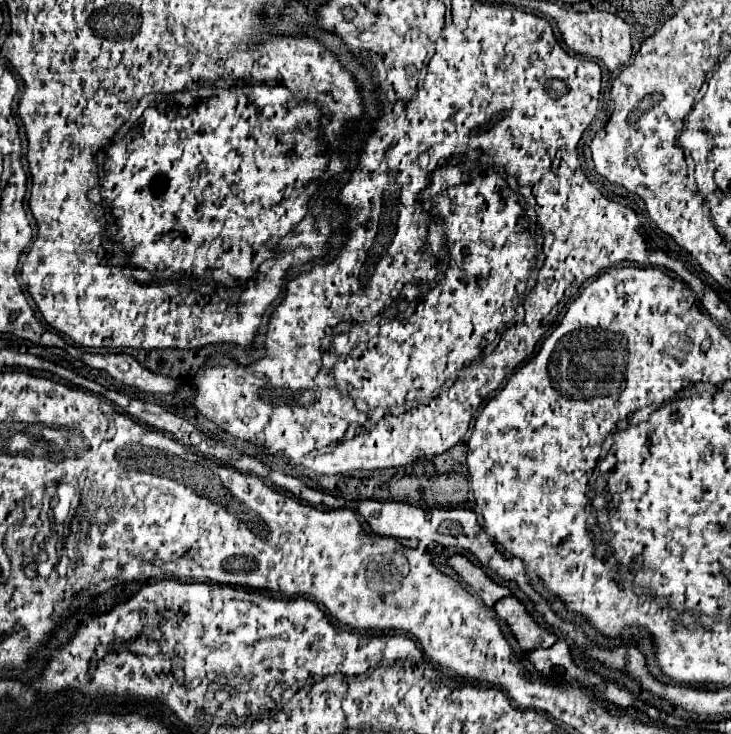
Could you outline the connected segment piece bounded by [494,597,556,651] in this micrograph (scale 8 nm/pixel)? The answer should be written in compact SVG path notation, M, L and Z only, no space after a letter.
M504 597L494 605L494 611L500 619L508 623L522 651L532 651L538 647L550 647L556 643L556 635L542 629L524 609L524 605L514 597Z

